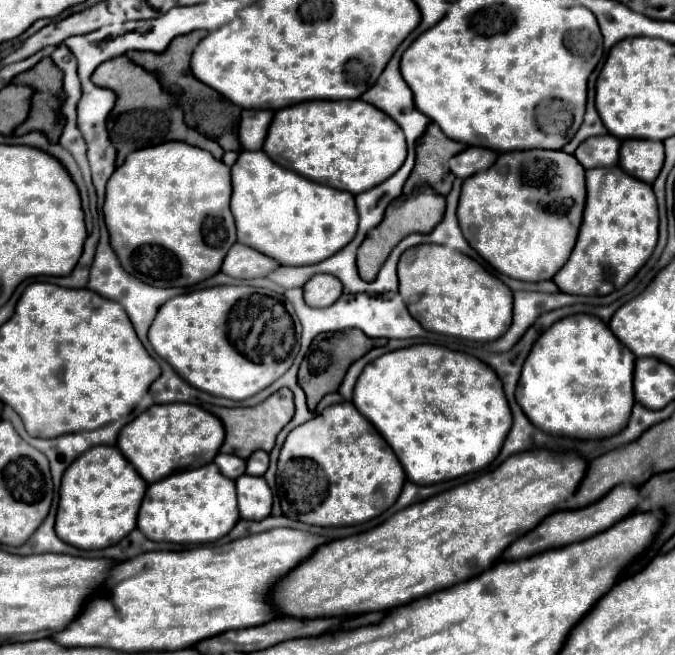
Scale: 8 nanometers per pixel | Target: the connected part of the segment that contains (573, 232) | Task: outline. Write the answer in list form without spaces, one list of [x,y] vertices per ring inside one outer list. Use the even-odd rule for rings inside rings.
[[[549,149],[501,153],[491,169],[475,173],[463,183],[457,217],[467,243],[493,269],[519,281],[539,283],[551,281],[561,265],[567,263],[583,223],[585,197],[585,169],[573,155]]]

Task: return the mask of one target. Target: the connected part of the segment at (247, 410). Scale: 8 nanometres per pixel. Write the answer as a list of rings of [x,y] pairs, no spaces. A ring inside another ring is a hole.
[[[283,387],[277,393],[273,393],[271,397],[267,397],[263,403],[255,405],[255,407],[235,407],[235,409],[227,409],[227,407],[215,407],[215,405],[207,405],[207,409],[217,415],[225,427],[225,443],[221,445],[221,453],[231,453],[237,455],[241,459],[249,459],[251,453],[263,449],[263,451],[271,451],[275,445],[275,437],[277,433],[291,421],[295,407],[293,407],[293,393]]]

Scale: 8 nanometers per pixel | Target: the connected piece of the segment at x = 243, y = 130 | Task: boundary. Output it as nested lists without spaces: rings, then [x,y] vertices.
[[[247,109],[241,113],[239,141],[245,151],[259,151],[263,147],[271,119],[273,111],[265,109]]]

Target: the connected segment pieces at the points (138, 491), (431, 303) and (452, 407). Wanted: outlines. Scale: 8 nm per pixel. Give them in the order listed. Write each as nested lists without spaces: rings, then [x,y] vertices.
[[[97,445],[95,449],[87,449],[83,457],[75,459],[71,467],[63,473],[61,491],[59,491],[59,509],[55,521],[55,533],[61,541],[79,547],[79,549],[101,549],[109,545],[117,545],[123,537],[127,537],[137,525],[137,511],[143,499],[147,483],[135,473],[135,467],[119,453],[117,447]]]
[[[443,245],[411,247],[401,255],[397,275],[407,309],[427,331],[485,343],[503,337],[511,325],[511,289],[461,251]]]
[[[411,345],[371,361],[357,379],[353,405],[395,449],[407,479],[417,485],[433,485],[485,469],[499,455],[511,429],[511,411],[507,409],[503,385],[495,377],[495,371],[475,357],[437,345]]]

